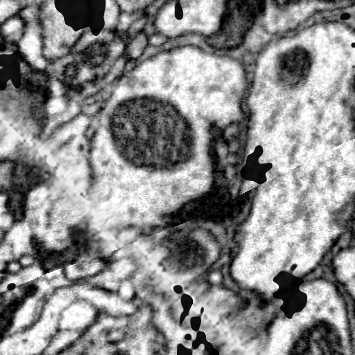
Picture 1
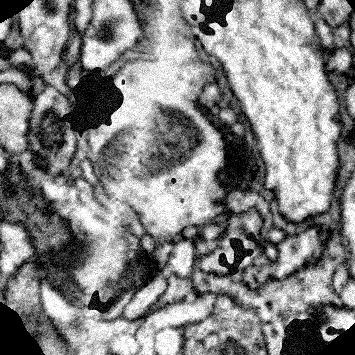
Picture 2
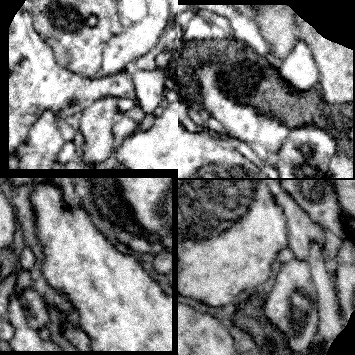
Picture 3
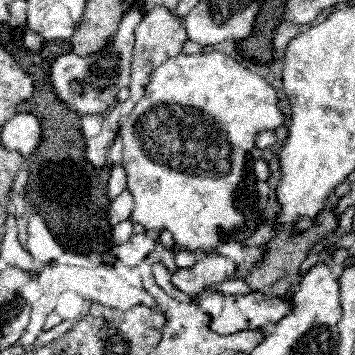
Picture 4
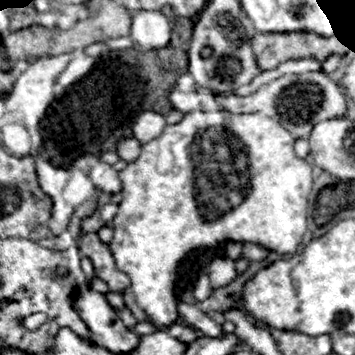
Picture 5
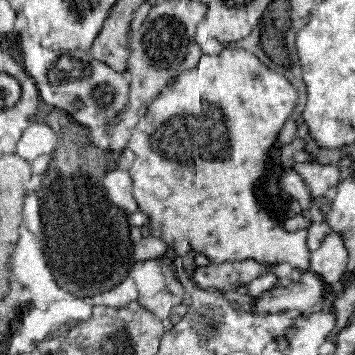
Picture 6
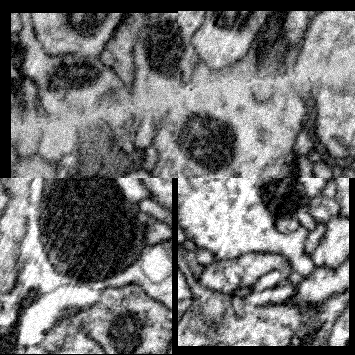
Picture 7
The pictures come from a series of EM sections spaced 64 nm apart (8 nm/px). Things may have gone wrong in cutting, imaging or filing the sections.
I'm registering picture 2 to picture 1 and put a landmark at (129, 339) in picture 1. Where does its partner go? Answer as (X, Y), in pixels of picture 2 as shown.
(223, 336)

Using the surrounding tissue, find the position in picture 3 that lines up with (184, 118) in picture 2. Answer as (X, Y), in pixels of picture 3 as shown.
(191, 229)

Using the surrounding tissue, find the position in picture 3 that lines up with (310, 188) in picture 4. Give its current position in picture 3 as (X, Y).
(92, 280)

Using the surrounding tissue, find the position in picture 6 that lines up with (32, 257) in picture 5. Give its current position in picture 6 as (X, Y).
(183, 334)

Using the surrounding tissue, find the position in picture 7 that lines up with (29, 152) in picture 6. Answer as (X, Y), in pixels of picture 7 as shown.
(48, 154)

